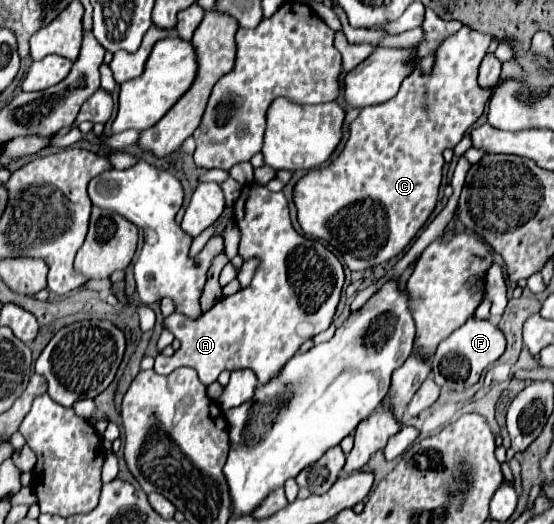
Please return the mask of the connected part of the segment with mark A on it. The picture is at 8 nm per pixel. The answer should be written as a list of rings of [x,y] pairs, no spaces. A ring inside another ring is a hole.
[[[259,183],[243,185],[241,195],[233,205],[233,215],[235,215],[235,225],[241,231],[239,255],[243,257],[243,261],[259,259],[259,265],[251,279],[251,285],[247,289],[237,291],[231,297],[221,297],[197,321],[189,321],[187,317],[181,317],[181,313],[169,315],[163,323],[175,335],[175,339],[179,339],[181,347],[171,357],[155,359],[155,371],[159,375],[169,375],[179,367],[191,367],[197,371],[201,383],[209,385],[209,383],[217,381],[219,373],[225,369],[227,371],[251,369],[257,375],[257,381],[261,385],[265,385],[281,373],[285,363],[299,351],[299,347],[307,339],[313,339],[317,333],[325,331],[331,325],[335,307],[341,297],[343,281],[345,281],[343,265],[323,245],[319,245],[317,241],[305,239],[303,235],[299,235],[293,229],[285,195],[273,193]]]

